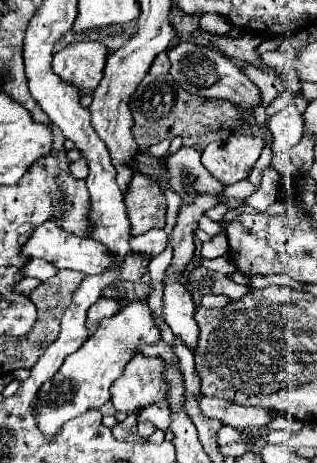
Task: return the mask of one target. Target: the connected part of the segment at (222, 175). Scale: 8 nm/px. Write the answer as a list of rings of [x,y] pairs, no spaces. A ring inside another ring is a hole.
[[[233,134],[231,140],[213,142],[205,146],[201,154],[201,162],[213,178],[229,186],[249,176],[263,146],[265,146],[265,140],[257,136]]]

